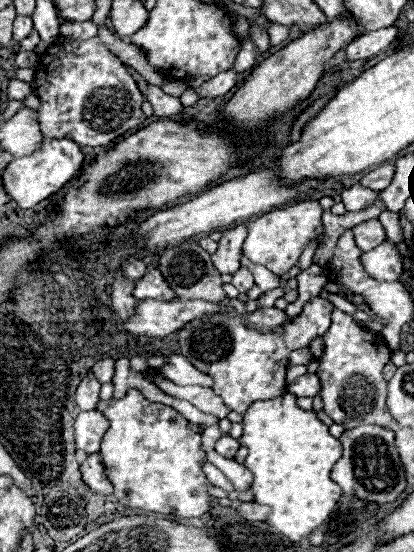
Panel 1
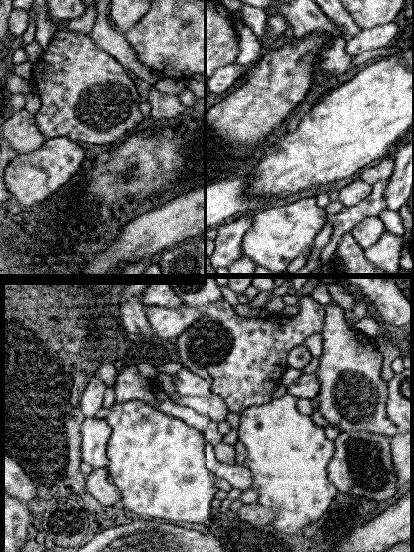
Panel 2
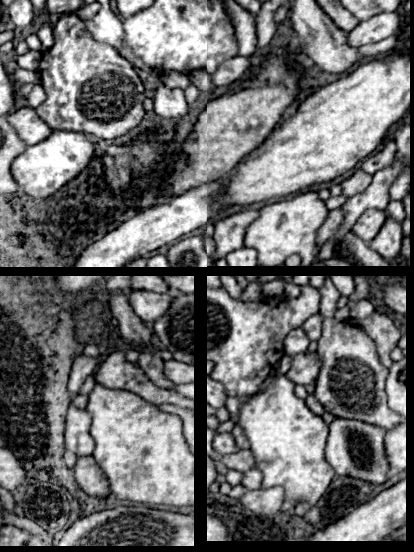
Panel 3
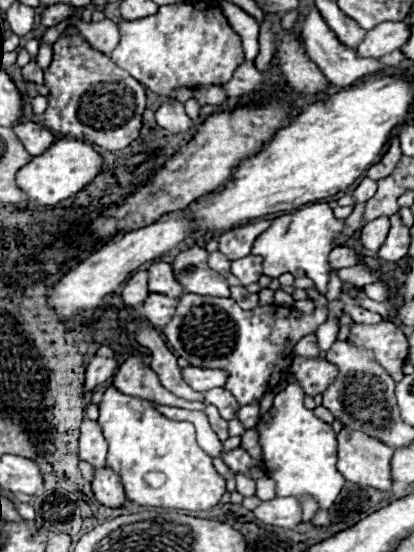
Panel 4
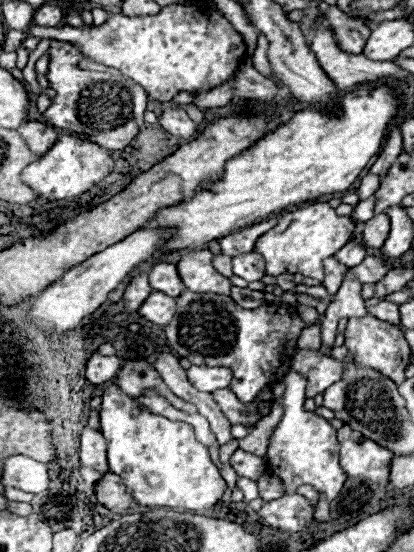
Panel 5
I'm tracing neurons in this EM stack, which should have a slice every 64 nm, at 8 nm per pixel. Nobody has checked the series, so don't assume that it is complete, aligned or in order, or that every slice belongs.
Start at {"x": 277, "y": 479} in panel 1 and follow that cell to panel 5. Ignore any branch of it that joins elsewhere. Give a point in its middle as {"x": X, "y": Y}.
{"x": 304, "y": 451}

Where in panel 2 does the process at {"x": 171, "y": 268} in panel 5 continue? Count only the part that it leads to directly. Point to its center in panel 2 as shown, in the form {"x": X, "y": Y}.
{"x": 158, "y": 294}

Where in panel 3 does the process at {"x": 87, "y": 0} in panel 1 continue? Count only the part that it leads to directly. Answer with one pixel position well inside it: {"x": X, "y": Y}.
{"x": 66, "y": 0}

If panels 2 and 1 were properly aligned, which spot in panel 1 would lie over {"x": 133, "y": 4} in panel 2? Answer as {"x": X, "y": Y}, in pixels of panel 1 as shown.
{"x": 136, "y": 6}

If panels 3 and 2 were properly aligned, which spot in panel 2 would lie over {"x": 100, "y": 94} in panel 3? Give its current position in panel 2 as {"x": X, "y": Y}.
{"x": 97, "y": 102}

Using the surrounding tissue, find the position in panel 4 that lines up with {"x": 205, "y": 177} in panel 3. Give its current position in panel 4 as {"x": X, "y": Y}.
{"x": 205, "y": 187}

